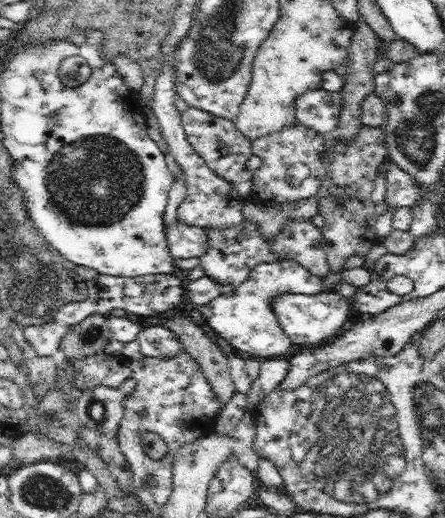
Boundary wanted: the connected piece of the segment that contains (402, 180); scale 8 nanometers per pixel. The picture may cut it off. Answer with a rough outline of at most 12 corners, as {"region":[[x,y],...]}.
{"region":[[390,160],[384,202],[410,207],[422,196],[420,187]]}

